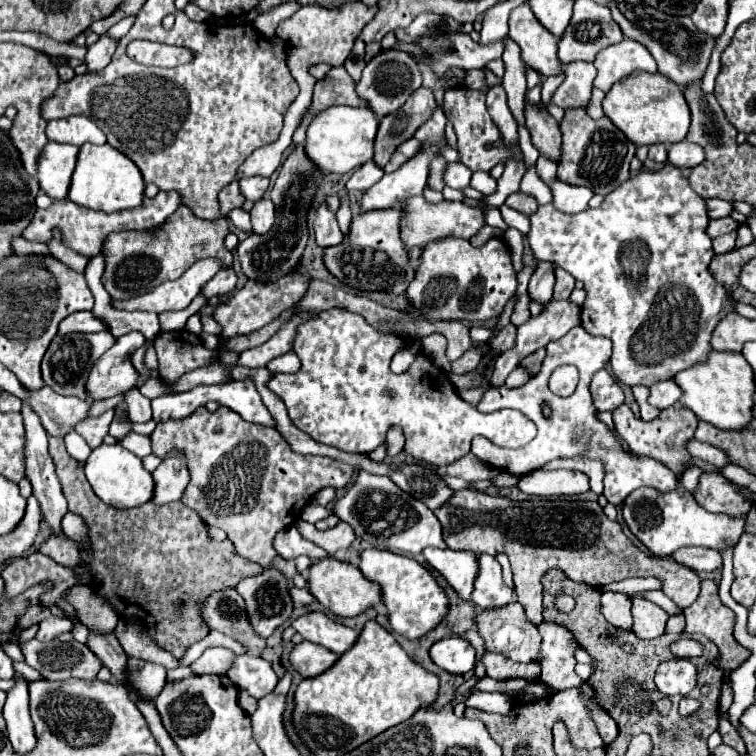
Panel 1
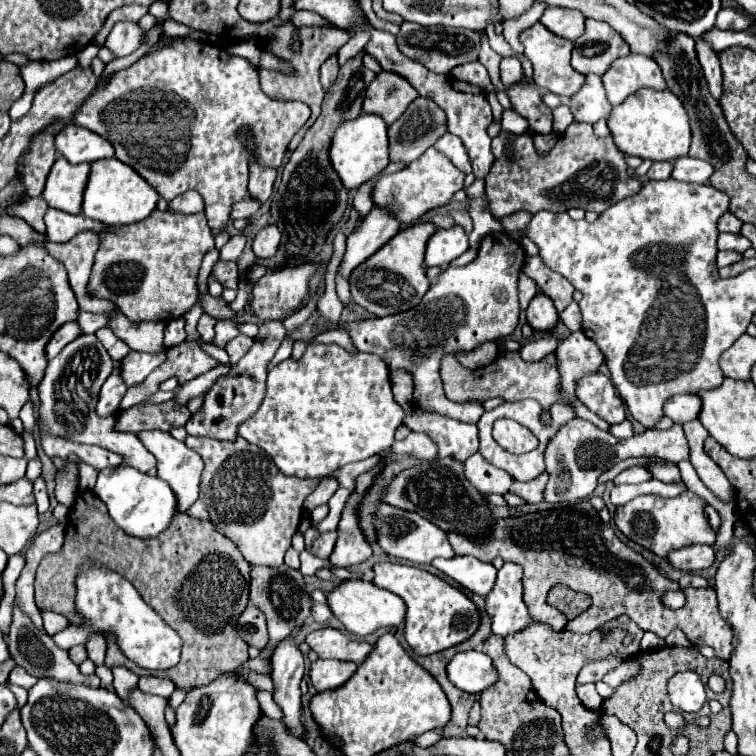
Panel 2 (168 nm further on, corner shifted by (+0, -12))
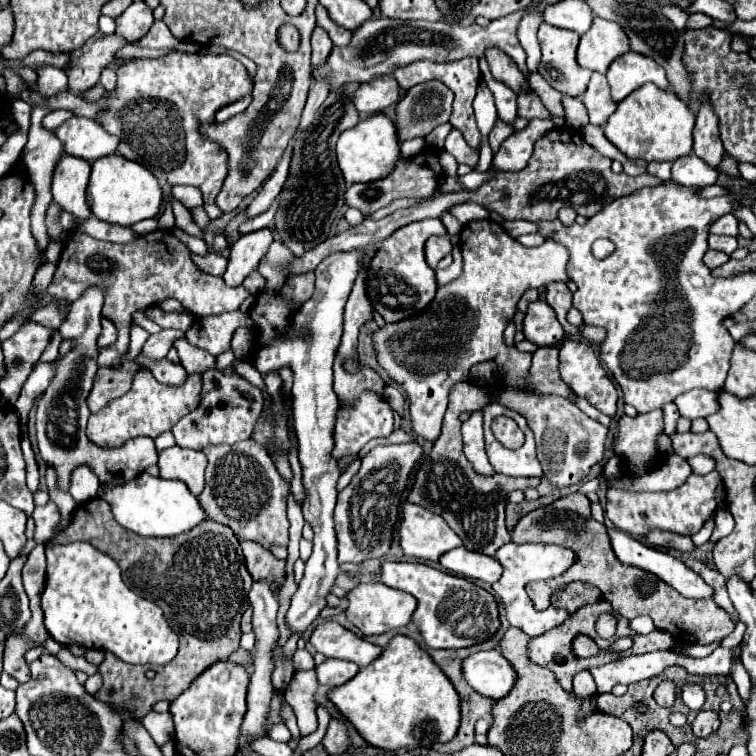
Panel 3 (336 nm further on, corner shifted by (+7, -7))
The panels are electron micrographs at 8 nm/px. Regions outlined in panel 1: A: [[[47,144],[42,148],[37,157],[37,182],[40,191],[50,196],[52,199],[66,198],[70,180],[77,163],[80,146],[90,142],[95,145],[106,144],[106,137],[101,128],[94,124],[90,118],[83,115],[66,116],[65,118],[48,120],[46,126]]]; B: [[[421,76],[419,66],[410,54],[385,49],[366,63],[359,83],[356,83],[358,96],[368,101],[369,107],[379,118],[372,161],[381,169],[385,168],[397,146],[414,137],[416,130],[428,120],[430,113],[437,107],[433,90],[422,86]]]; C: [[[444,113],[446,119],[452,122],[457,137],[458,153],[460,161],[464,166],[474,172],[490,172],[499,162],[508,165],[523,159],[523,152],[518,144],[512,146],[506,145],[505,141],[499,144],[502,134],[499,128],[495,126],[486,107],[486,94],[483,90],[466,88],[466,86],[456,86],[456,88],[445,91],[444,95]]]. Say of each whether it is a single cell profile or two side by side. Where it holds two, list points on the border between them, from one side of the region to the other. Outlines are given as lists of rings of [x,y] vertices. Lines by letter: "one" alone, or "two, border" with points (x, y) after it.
A: two, border (48, 141), (69, 143), (79, 147)
B: two, border (421, 85), (395, 111), (379, 118)
C: one

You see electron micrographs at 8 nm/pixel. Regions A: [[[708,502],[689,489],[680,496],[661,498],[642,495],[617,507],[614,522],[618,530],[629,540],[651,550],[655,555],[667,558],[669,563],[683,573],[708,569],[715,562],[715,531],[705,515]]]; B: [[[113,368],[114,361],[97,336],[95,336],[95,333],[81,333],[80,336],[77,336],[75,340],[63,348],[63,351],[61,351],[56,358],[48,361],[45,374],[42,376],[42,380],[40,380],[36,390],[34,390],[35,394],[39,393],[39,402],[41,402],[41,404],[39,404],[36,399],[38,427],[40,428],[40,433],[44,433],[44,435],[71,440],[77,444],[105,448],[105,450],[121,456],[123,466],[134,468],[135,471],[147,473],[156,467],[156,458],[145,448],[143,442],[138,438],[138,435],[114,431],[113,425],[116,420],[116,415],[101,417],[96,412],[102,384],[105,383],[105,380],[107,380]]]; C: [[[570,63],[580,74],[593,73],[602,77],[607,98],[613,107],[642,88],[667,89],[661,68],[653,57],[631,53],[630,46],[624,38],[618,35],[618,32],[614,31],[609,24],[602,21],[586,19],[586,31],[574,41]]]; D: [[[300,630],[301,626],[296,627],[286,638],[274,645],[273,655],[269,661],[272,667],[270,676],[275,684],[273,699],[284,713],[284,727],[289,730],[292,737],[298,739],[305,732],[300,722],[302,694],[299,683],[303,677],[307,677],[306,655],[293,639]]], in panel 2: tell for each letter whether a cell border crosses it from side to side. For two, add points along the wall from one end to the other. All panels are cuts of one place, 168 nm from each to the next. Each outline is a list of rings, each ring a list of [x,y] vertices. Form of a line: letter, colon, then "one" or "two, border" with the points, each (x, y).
A: two, border (713, 547), (706, 543), (682, 546), (673, 549), (666, 557)
B: one
C: two, border (630, 53), (615, 59), (602, 77)
D: one

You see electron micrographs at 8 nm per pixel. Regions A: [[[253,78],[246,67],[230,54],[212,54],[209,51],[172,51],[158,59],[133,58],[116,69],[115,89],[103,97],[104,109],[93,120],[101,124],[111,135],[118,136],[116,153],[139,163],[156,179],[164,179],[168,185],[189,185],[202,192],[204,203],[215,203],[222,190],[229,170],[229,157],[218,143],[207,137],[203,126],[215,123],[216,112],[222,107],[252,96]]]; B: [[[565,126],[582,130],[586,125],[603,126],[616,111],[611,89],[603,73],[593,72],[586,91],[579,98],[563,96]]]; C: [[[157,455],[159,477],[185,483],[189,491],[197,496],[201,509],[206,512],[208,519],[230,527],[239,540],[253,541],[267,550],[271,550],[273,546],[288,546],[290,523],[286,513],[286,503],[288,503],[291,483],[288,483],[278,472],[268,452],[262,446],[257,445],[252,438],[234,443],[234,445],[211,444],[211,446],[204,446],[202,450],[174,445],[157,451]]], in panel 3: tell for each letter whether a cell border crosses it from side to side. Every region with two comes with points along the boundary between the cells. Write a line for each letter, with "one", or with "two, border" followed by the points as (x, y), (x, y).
A: one
B: two, border (579, 98), (586, 109), (589, 123)
C: two, border (201, 450), (206, 457), (206, 467), (204, 469), (202, 490), (196, 495)

